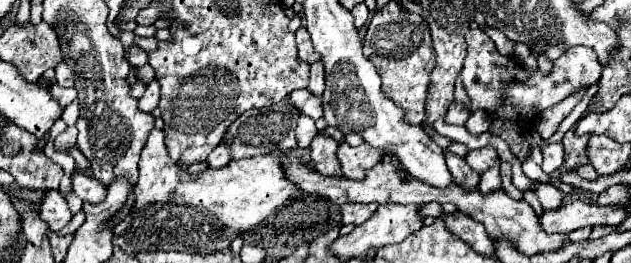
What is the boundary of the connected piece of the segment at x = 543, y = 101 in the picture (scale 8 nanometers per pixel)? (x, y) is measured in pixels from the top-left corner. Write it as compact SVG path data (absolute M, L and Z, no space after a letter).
M470 29L464 38L468 45L460 79L472 101L472 111L484 109L484 111L492 113L494 117L516 121L520 127L528 125L526 115L540 113L542 109L564 101L576 89L588 89L590 85L594 85L600 79L602 65L598 63L596 53L588 47L568 49L560 59L554 61L552 73L548 77L544 77L540 71L530 75L524 67L520 67L516 57L500 55L496 51L494 41L480 29Z

